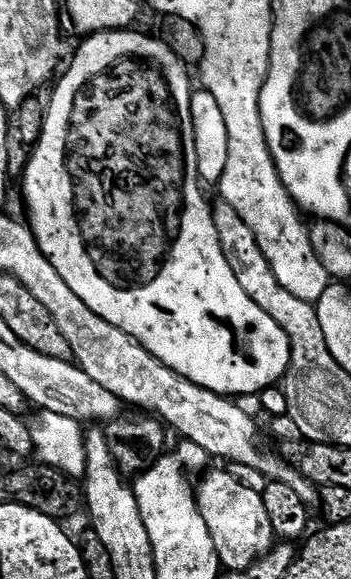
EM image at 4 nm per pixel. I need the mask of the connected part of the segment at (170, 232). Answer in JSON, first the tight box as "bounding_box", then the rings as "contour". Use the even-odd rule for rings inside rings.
{"bounding_box":[22,30,290,398],"contour":[[[121,30],[118,32],[93,32],[85,35],[80,44],[80,49],[72,56],[72,65],[63,69],[62,75],[55,81],[56,93],[46,104],[44,117],[44,132],[36,143],[34,154],[30,158],[28,168],[22,177],[22,195],[26,205],[26,220],[36,236],[38,246],[42,254],[62,274],[66,286],[98,314],[98,318],[106,318],[110,326],[118,326],[130,338],[137,340],[158,362],[166,367],[173,368],[182,378],[202,386],[206,390],[216,392],[219,396],[239,398],[242,396],[254,396],[270,388],[279,385],[283,381],[290,366],[290,338],[286,338],[286,330],[258,306],[238,286],[238,278],[234,278],[234,270],[230,270],[230,262],[226,262],[226,254],[222,254],[222,242],[218,242],[218,230],[214,230],[214,218],[212,217],[213,205],[208,204],[204,197],[205,189],[198,174],[198,150],[194,150],[194,118],[192,117],[192,93],[194,85],[188,77],[188,68],[180,61],[180,56],[168,44],[147,36],[137,30]],[[115,116],[121,116],[128,120],[132,129],[128,132],[128,140],[124,136],[108,136],[112,128],[108,120]]]}

